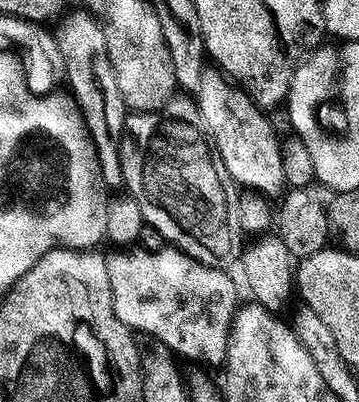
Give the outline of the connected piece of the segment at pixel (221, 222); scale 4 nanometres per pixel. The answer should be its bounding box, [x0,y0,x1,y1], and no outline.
[119,96,234,267]

